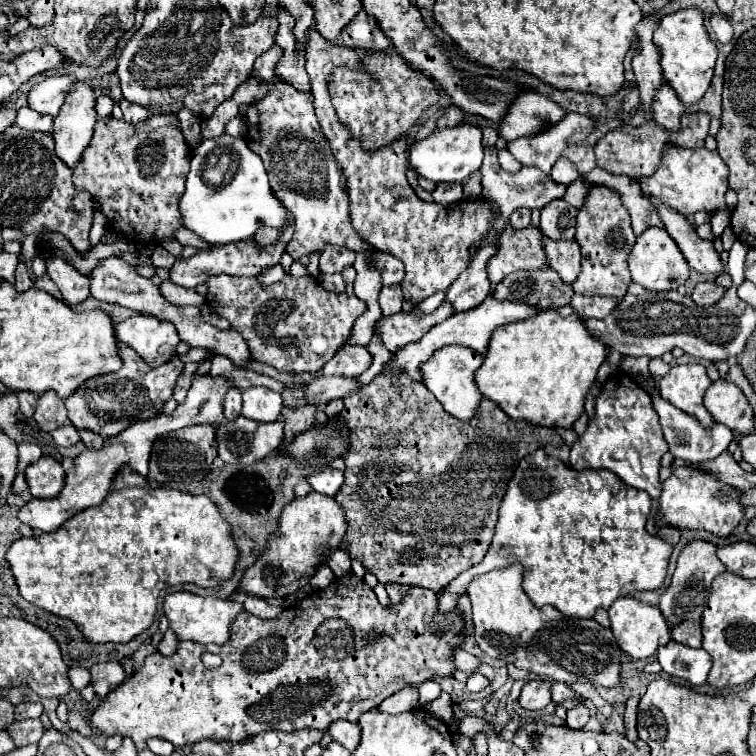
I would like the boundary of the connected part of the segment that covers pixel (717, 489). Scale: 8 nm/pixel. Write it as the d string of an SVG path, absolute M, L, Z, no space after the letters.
M678 466L672 470L672 476L662 482L662 494L658 502L658 526L670 526L680 530L706 530L718 538L730 536L730 532L740 524L744 516L744 508L736 502L736 490L732 486L724 486L724 482L714 482L716 478L708 478L700 474L700 470L692 470L692 466Z

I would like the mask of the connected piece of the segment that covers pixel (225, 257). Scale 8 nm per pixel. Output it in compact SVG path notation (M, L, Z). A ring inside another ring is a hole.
M288 212L284 226L280 228L282 234L274 244L268 246L260 246L254 240L240 240L240 242L232 242L232 244L224 244L224 246L214 246L210 250L198 250L192 258L186 260L178 260L172 270L170 270L170 280L178 286L184 288L196 288L198 284L204 284L208 280L208 276L218 276L218 274L232 274L232 276L258 276L264 270L280 264L282 254L286 252L286 244L290 242L292 234L294 234L294 224L292 224L292 214Z

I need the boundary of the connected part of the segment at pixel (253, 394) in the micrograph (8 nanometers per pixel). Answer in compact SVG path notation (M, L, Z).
M250 388L242 392L242 416L256 422L276 422L282 410L282 396L270 388Z

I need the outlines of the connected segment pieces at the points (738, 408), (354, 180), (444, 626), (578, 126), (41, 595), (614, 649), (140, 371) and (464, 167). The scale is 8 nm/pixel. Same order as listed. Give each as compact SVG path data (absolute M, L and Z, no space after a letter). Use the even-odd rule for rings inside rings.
M716 380L704 394L704 406L712 414L714 422L728 426L732 432L754 432L754 412L738 386L730 380Z
M312 28L308 32L306 46L306 72L312 84L310 92L314 96L318 124L322 128L322 134L328 138L330 148L346 176L346 188L350 198L350 222L354 230L376 250L392 254L404 262L406 278L402 280L402 290L408 300L420 302L438 290L446 292L448 286L460 276L460 272L466 270L470 262L468 246L480 244L480 238L488 232L488 226L492 226L496 218L496 210L484 200L462 200L454 204L452 210L436 202L422 202L406 180L408 168L402 166L408 164L408 134L400 136L384 148L378 148L372 154L362 150L360 140L354 138L352 132L338 120L336 110L330 104L330 94L326 88L328 78L332 70L340 66L360 70L362 58L352 48L324 40L316 32L316 28Z
M354 572L344 576L350 576L350 586L346 586L344 578L336 578L332 586L316 590L318 594L310 594L298 604L284 608L284 612L272 620L262 620L248 612L238 614L230 640L220 648L214 644L200 646L196 642L180 642L172 658L160 652L150 654L140 672L126 678L124 684L112 690L112 694L90 712L92 726L104 736L130 736L138 750L146 748L148 738L164 738L178 748L204 738L242 742L266 728L284 732L300 728L326 730L336 720L358 722L360 714L378 708L384 698L406 686L418 688L422 682L454 674L452 650L464 644L462 636L466 634L464 614L460 614L458 608L446 614L440 612L436 592L426 588L412 588L404 596L404 602L382 606L362 578ZM204 652L220 654L224 660L222 666L206 668L200 658Z
M566 114L564 120L560 120L550 130L508 142L508 150L514 152L514 158L522 166L536 166L550 176L550 170L554 162L562 156L562 150L568 144L584 142L592 126L594 120L590 116Z
M122 488L120 492L110 490L104 498L104 502L100 506L90 506L86 510L82 510L80 514L72 516L68 522L64 522L58 530L50 532L50 534L40 534L38 540L36 536L32 538L20 538L12 544L12 548L6 554L6 560L10 564L10 570L14 574L16 586L20 590L20 594L36 604L38 608L44 608L60 618L68 618L76 624L76 628L82 632L82 636L90 642L90 644L106 644L106 642L116 642L116 644L126 644L130 642L134 636L142 634L146 628L150 628L154 614L156 614L156 604L158 604L158 596L166 586L174 586L174 584L196 584L202 588L212 588L216 584L220 584L222 580L230 578L234 572L234 564L238 560L238 550L236 544L232 542L230 536L230 526L228 522L224 522L224 518L220 518L216 506L212 506L212 500L208 500L206 496L192 496L186 492L178 492L178 490L170 490L170 488Z
M520 564L474 576L468 586L468 596L472 602L474 638L488 656L560 682L590 682L606 688L620 682L622 652L612 638L612 630L602 628L592 618L568 618L554 606L544 606L542 610L532 606L522 590Z
M120 346L118 356L122 358L122 368L118 372L86 380L74 390L72 396L64 400L68 408L68 420L76 430L90 430L104 438L110 438L126 430L136 420L154 418L156 414L160 414L162 404L172 398L174 384L184 368L184 364L176 356L158 368L148 366L138 354L134 354L134 350L128 350L128 346Z
M462 124L456 128L446 130L434 130L428 138L414 142L410 146L410 168L436 184L440 182L462 182L472 172L476 172L482 166L484 148L482 148L482 134L480 128L474 124Z

